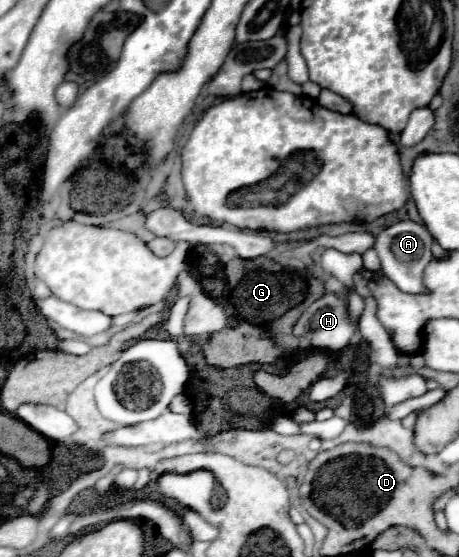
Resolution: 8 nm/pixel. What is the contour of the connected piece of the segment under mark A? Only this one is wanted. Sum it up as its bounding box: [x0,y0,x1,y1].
[373,222,433,294]

